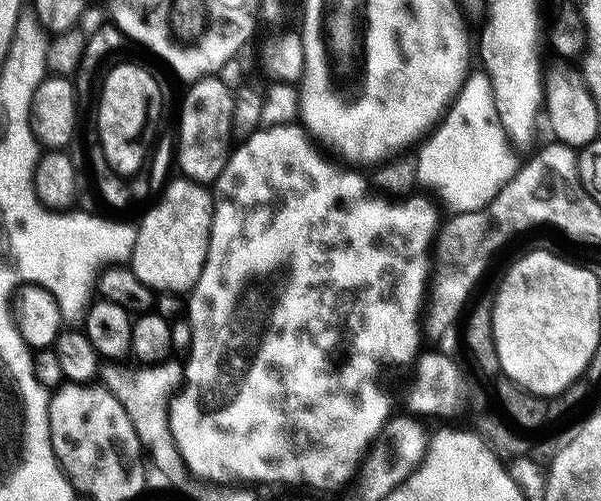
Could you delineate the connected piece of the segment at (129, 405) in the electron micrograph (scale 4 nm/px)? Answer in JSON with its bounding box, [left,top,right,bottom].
[101,361,189,483]

